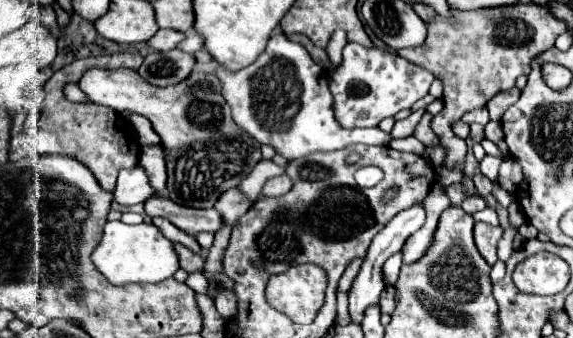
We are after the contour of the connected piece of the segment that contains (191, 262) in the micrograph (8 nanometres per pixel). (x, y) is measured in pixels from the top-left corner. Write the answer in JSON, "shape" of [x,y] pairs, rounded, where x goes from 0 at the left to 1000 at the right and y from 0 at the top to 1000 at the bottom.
{"shape":[[[305,725],[305,743],[312,749],[312,772],[316,772],[316,796],[323,796],[326,808],[340,808],[340,802],[354,802],[354,760],[333,749],[326,731],[319,725]]]}

